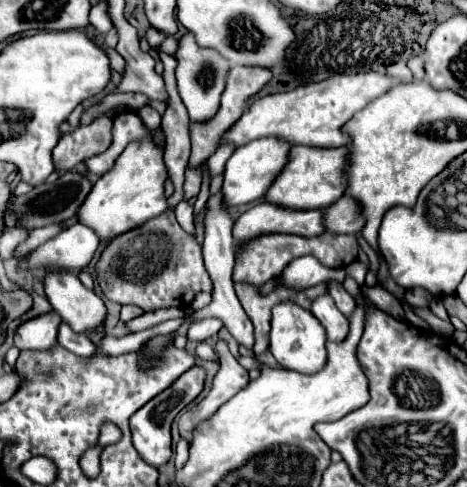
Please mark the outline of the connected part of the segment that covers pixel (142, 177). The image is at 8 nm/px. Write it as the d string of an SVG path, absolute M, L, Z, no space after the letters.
M142 107L138 115L148 129L148 135L140 141L132 141L122 151L114 167L96 181L94 191L90 191L86 203L78 211L80 223L86 223L88 227L94 227L94 231L98 231L102 247L114 235L122 235L122 231L130 231L130 227L138 227L138 223L158 217L168 209L168 201L164 197L164 183L168 179L168 169L162 159L164 149L154 141L156 133L160 131L161 115L152 107Z

